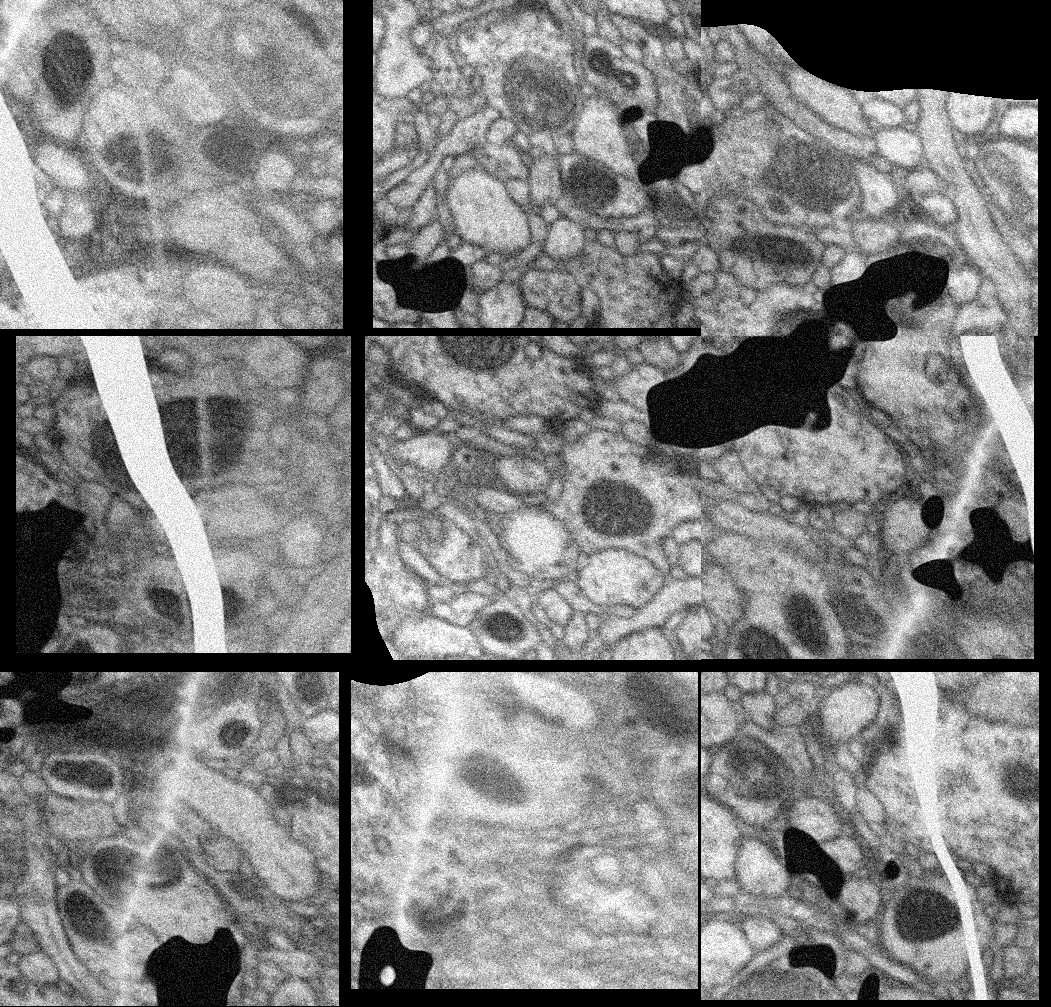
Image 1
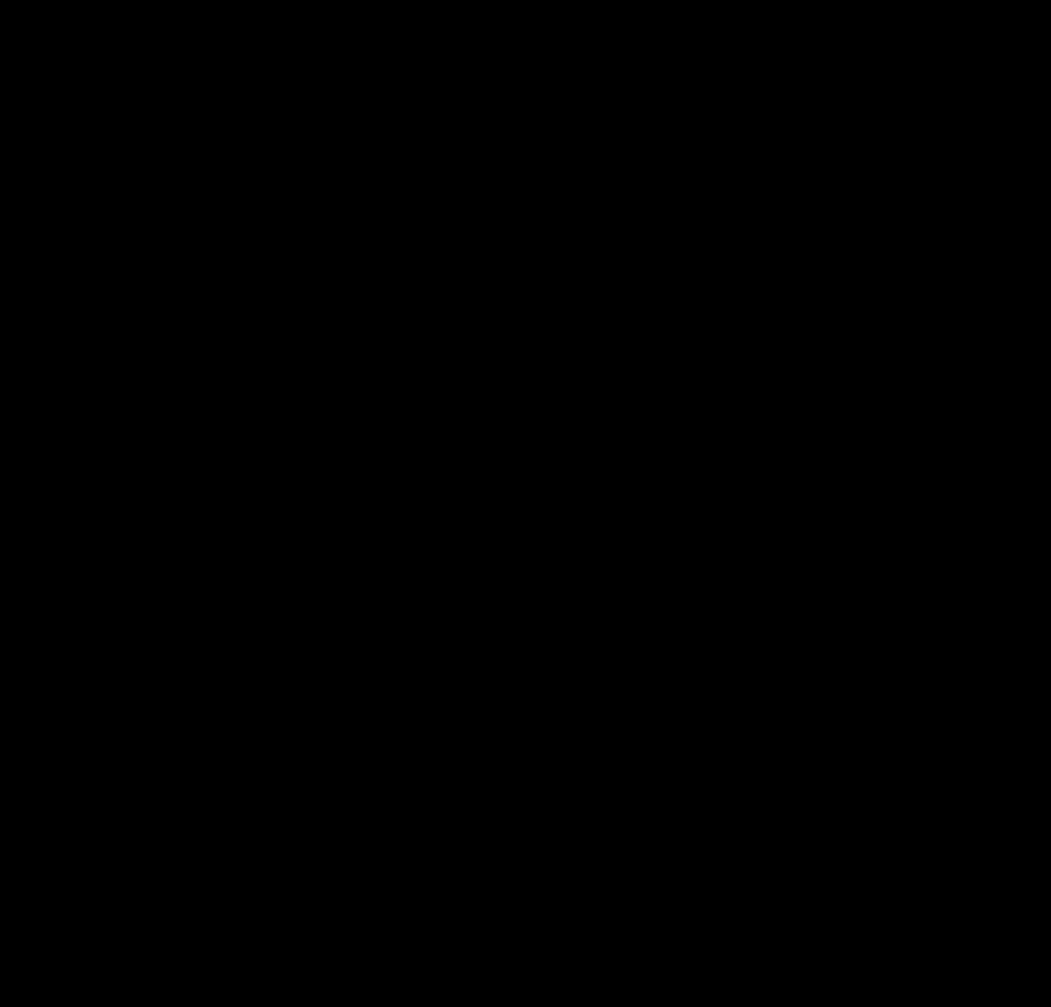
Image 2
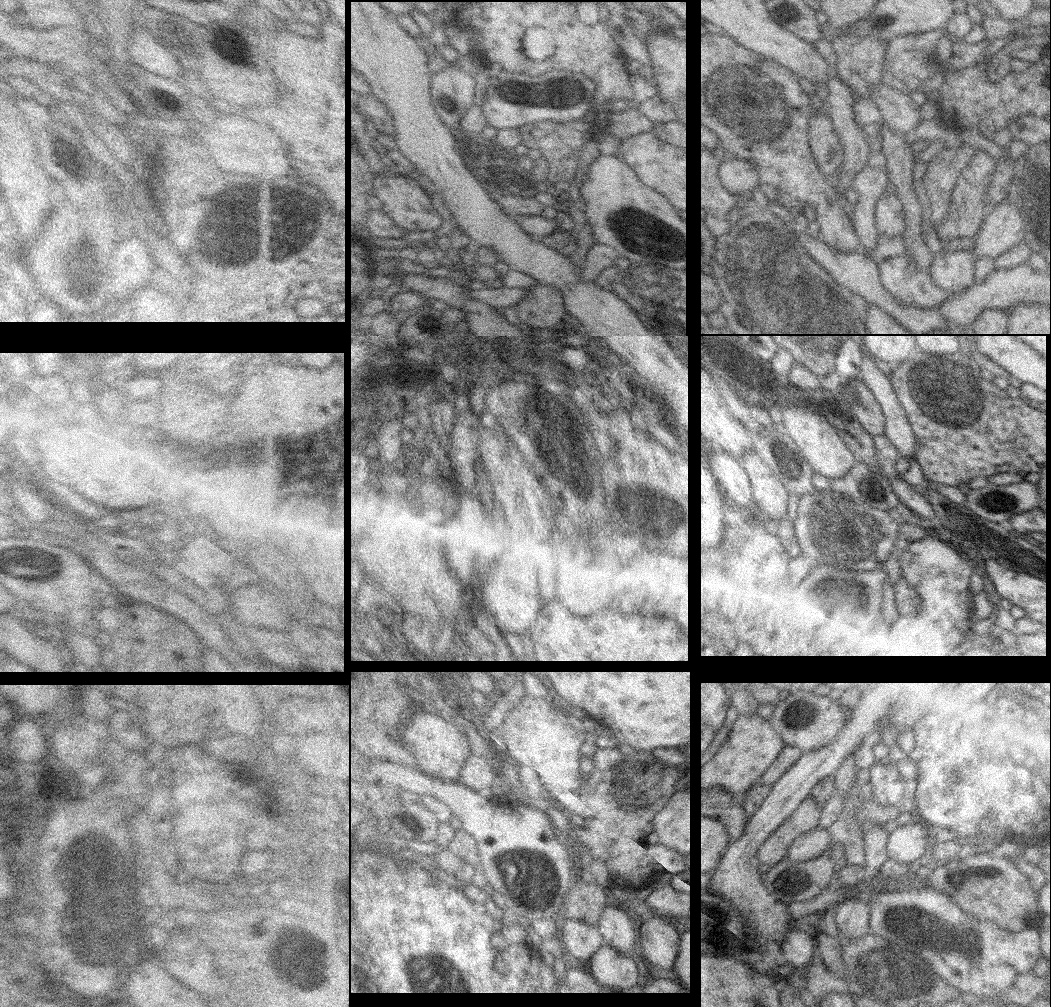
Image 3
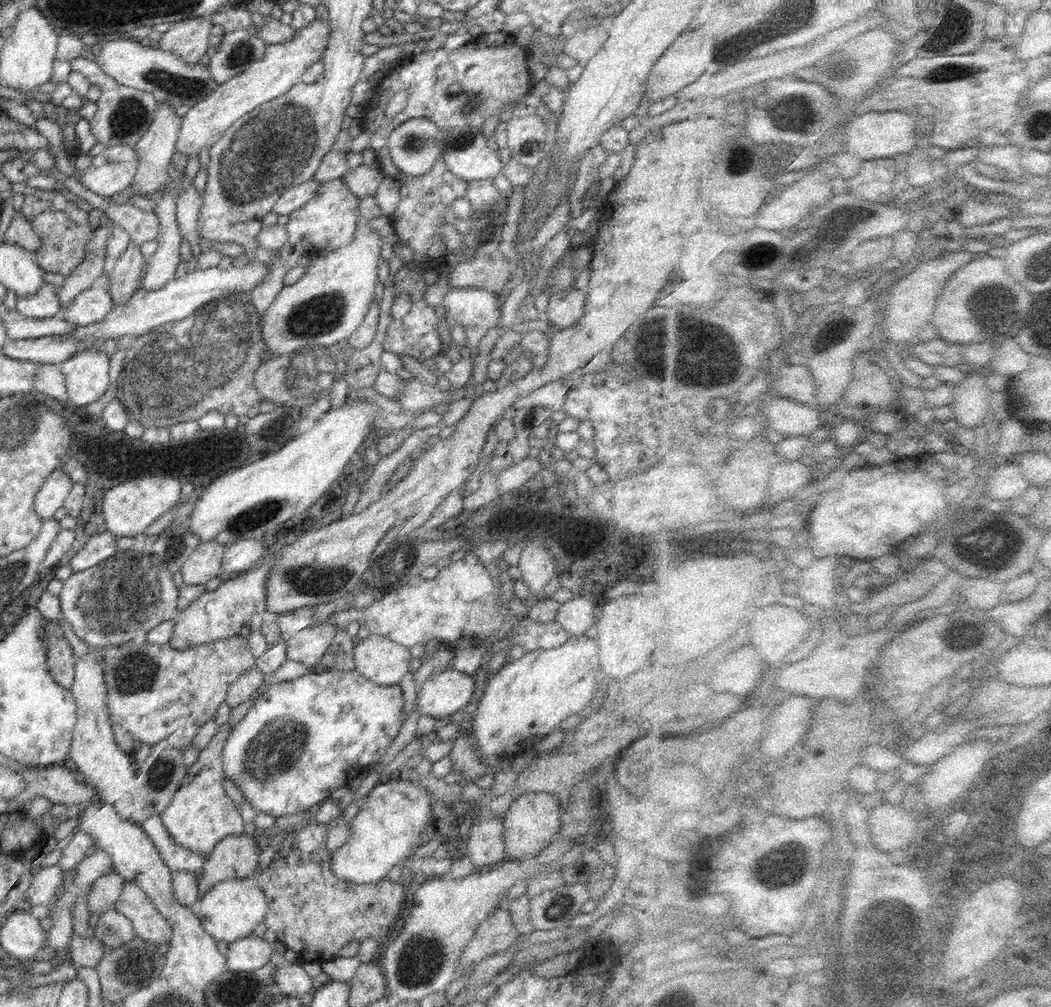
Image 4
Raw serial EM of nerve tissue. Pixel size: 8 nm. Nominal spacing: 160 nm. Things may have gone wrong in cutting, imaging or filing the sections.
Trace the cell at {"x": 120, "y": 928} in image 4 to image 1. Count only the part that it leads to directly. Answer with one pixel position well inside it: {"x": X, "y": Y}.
{"x": 961, "y": 282}

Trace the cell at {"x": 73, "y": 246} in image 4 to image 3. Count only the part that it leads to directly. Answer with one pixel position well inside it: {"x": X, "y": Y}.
{"x": 969, "y": 210}

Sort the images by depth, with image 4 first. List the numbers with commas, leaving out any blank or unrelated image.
4, 3, 1

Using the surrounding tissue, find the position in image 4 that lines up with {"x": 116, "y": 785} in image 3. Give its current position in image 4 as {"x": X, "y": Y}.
{"x": 864, "y": 856}

